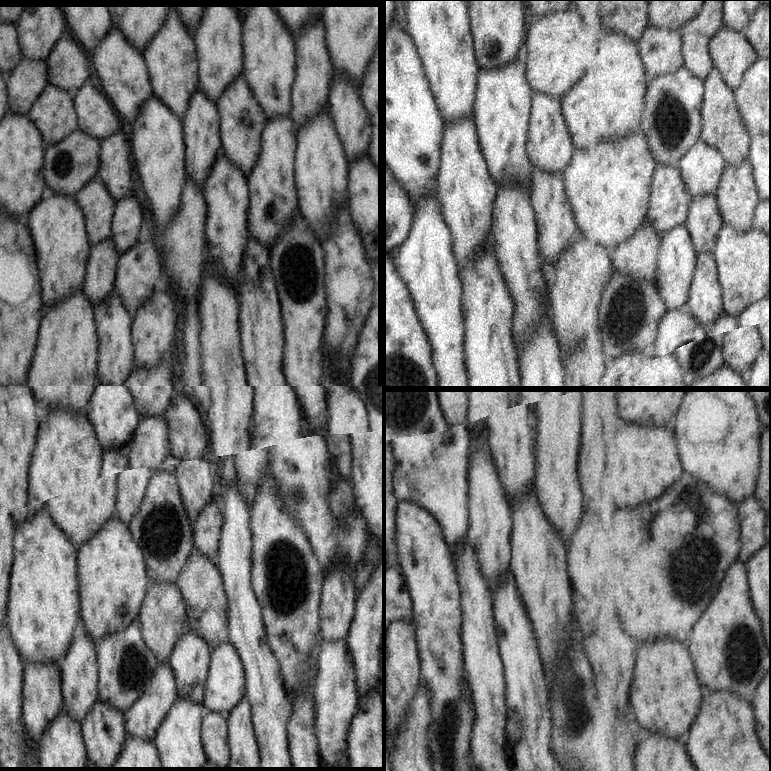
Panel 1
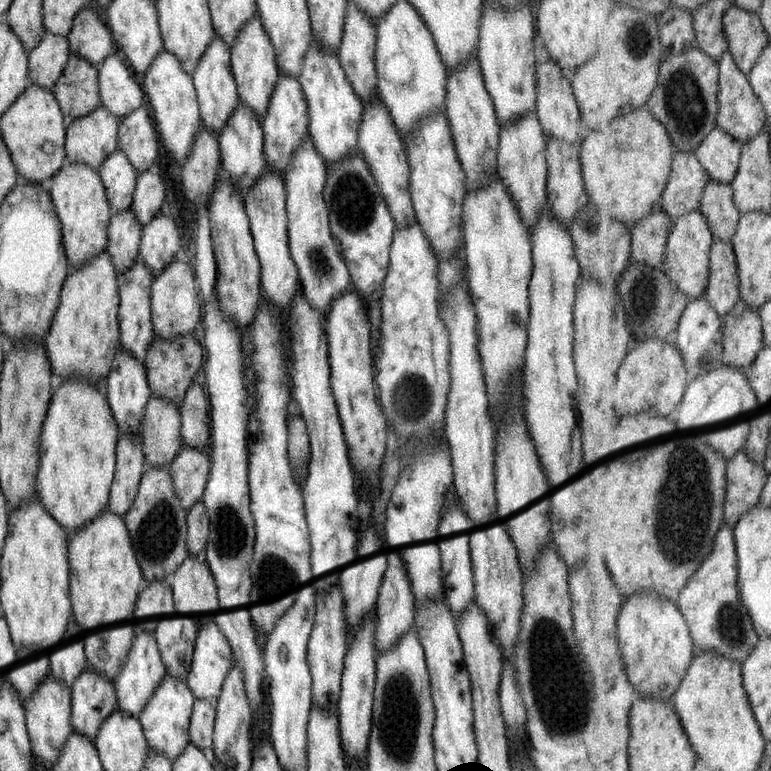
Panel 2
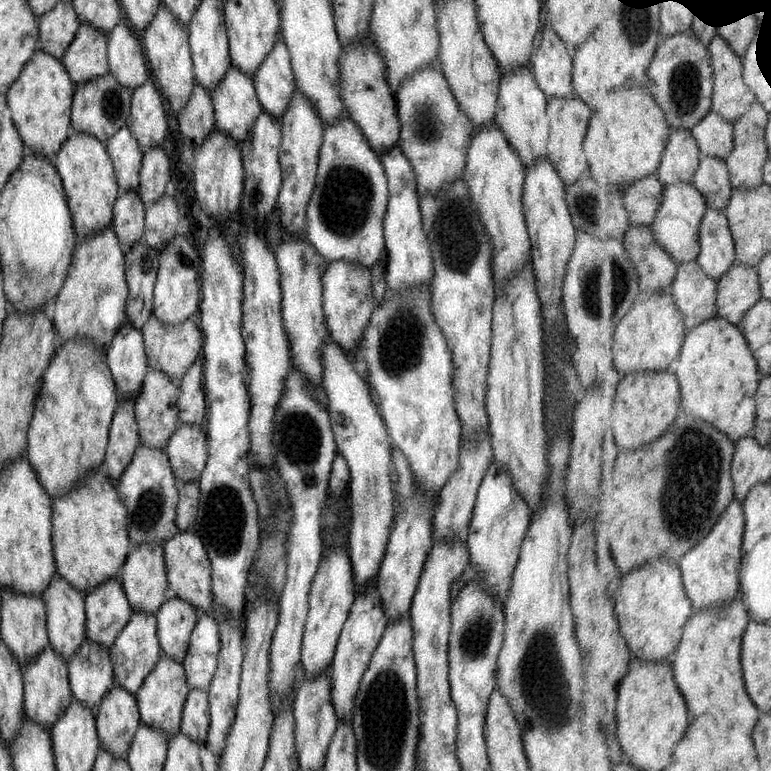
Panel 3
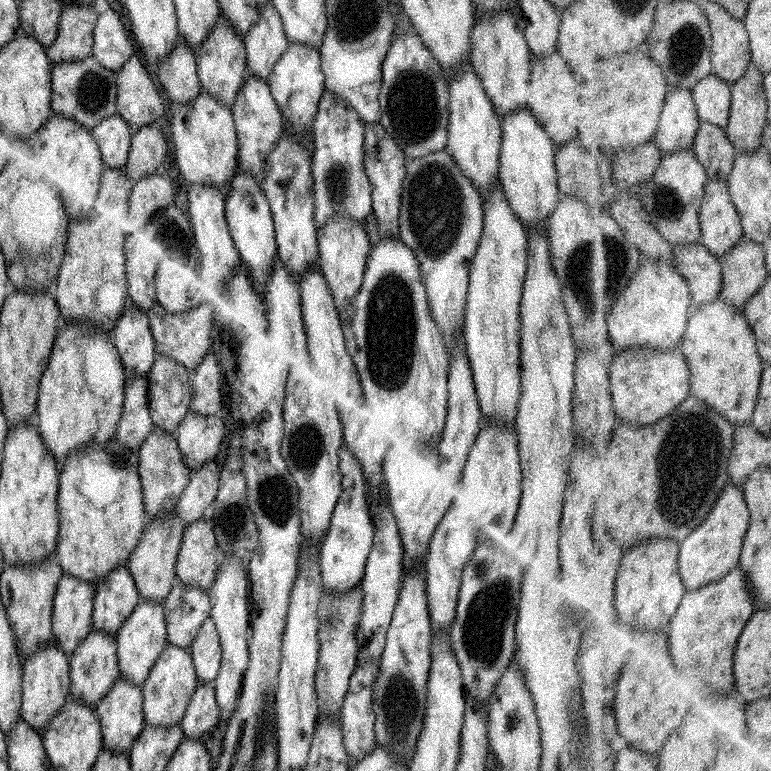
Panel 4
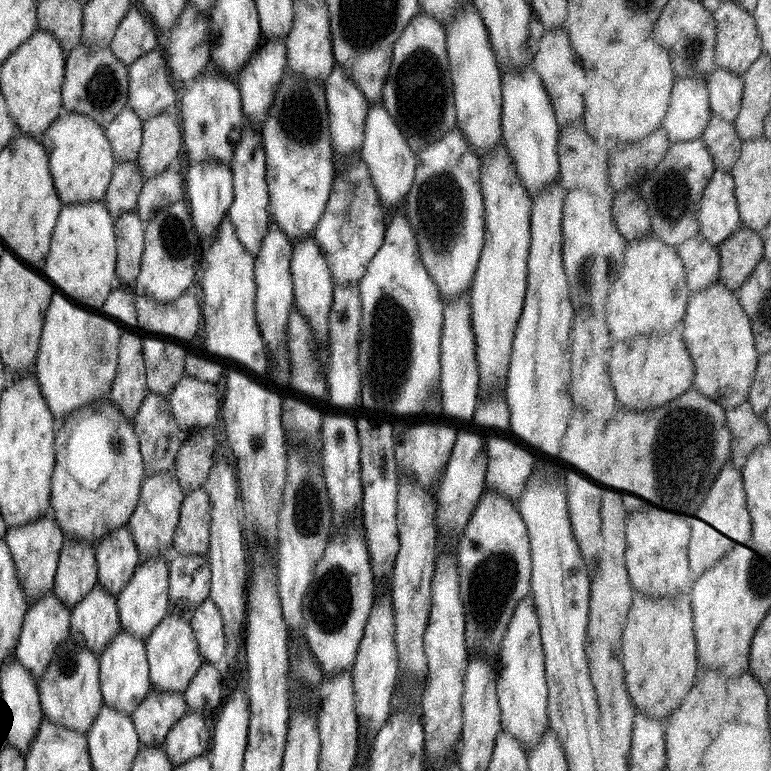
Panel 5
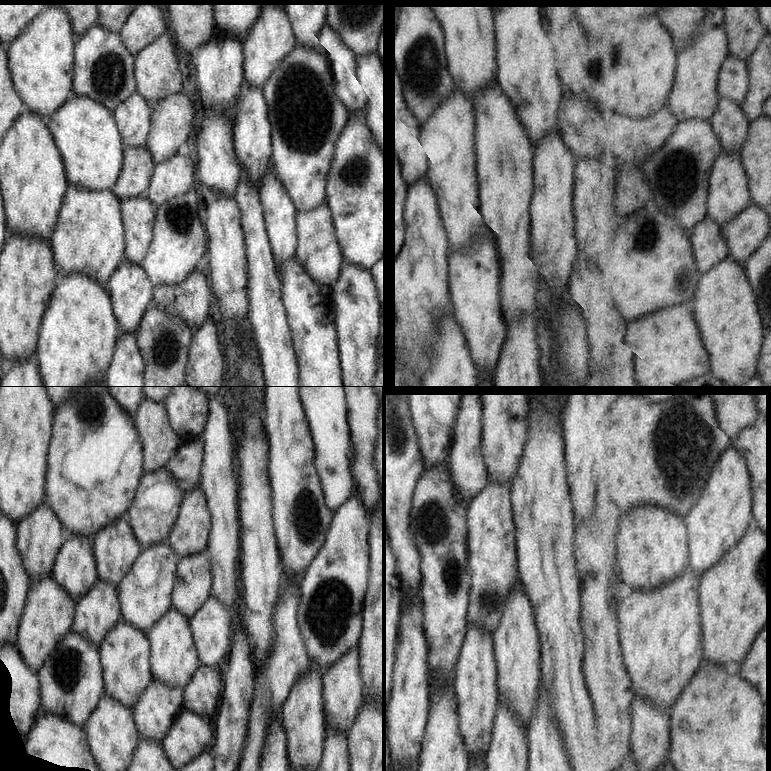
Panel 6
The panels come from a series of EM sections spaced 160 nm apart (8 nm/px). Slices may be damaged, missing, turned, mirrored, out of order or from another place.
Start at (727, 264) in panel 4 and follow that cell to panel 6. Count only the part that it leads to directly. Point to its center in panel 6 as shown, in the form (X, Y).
(753, 227)

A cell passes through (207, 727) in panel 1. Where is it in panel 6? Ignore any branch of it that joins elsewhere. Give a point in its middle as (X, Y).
(201, 695)

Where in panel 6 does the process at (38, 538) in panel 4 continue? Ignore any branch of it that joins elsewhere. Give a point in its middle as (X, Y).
(19, 425)

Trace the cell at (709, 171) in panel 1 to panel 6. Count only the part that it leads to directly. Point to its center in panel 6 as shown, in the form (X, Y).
(734, 78)

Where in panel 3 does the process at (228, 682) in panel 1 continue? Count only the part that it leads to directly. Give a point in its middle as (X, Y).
(202, 658)

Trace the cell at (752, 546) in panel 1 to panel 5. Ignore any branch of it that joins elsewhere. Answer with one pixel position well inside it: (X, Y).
(749, 431)

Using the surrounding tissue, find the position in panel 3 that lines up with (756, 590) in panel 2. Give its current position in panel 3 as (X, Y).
(757, 584)

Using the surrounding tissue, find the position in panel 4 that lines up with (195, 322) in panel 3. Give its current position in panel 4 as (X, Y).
(205, 323)

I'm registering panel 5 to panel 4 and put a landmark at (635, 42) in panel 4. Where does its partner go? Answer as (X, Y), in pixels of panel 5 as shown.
(644, 53)

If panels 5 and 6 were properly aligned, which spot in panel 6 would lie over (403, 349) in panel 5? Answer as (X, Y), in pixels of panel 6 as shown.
(425, 343)

